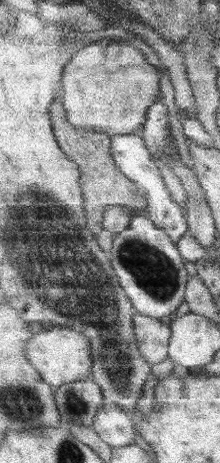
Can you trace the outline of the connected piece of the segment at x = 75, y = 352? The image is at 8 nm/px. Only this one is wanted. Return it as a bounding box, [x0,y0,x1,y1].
[26,328,93,388]

